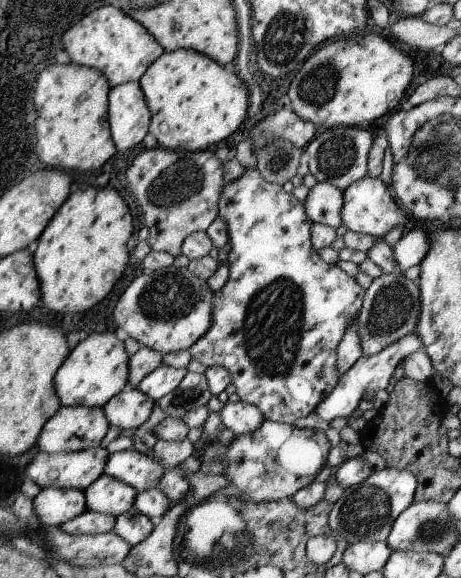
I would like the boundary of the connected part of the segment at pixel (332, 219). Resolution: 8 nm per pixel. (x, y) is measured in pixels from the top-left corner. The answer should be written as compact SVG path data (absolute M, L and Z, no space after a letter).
M318 182L308 193L303 205L306 215L313 223L325 224L334 229L343 225L341 221L343 192L334 185Z

